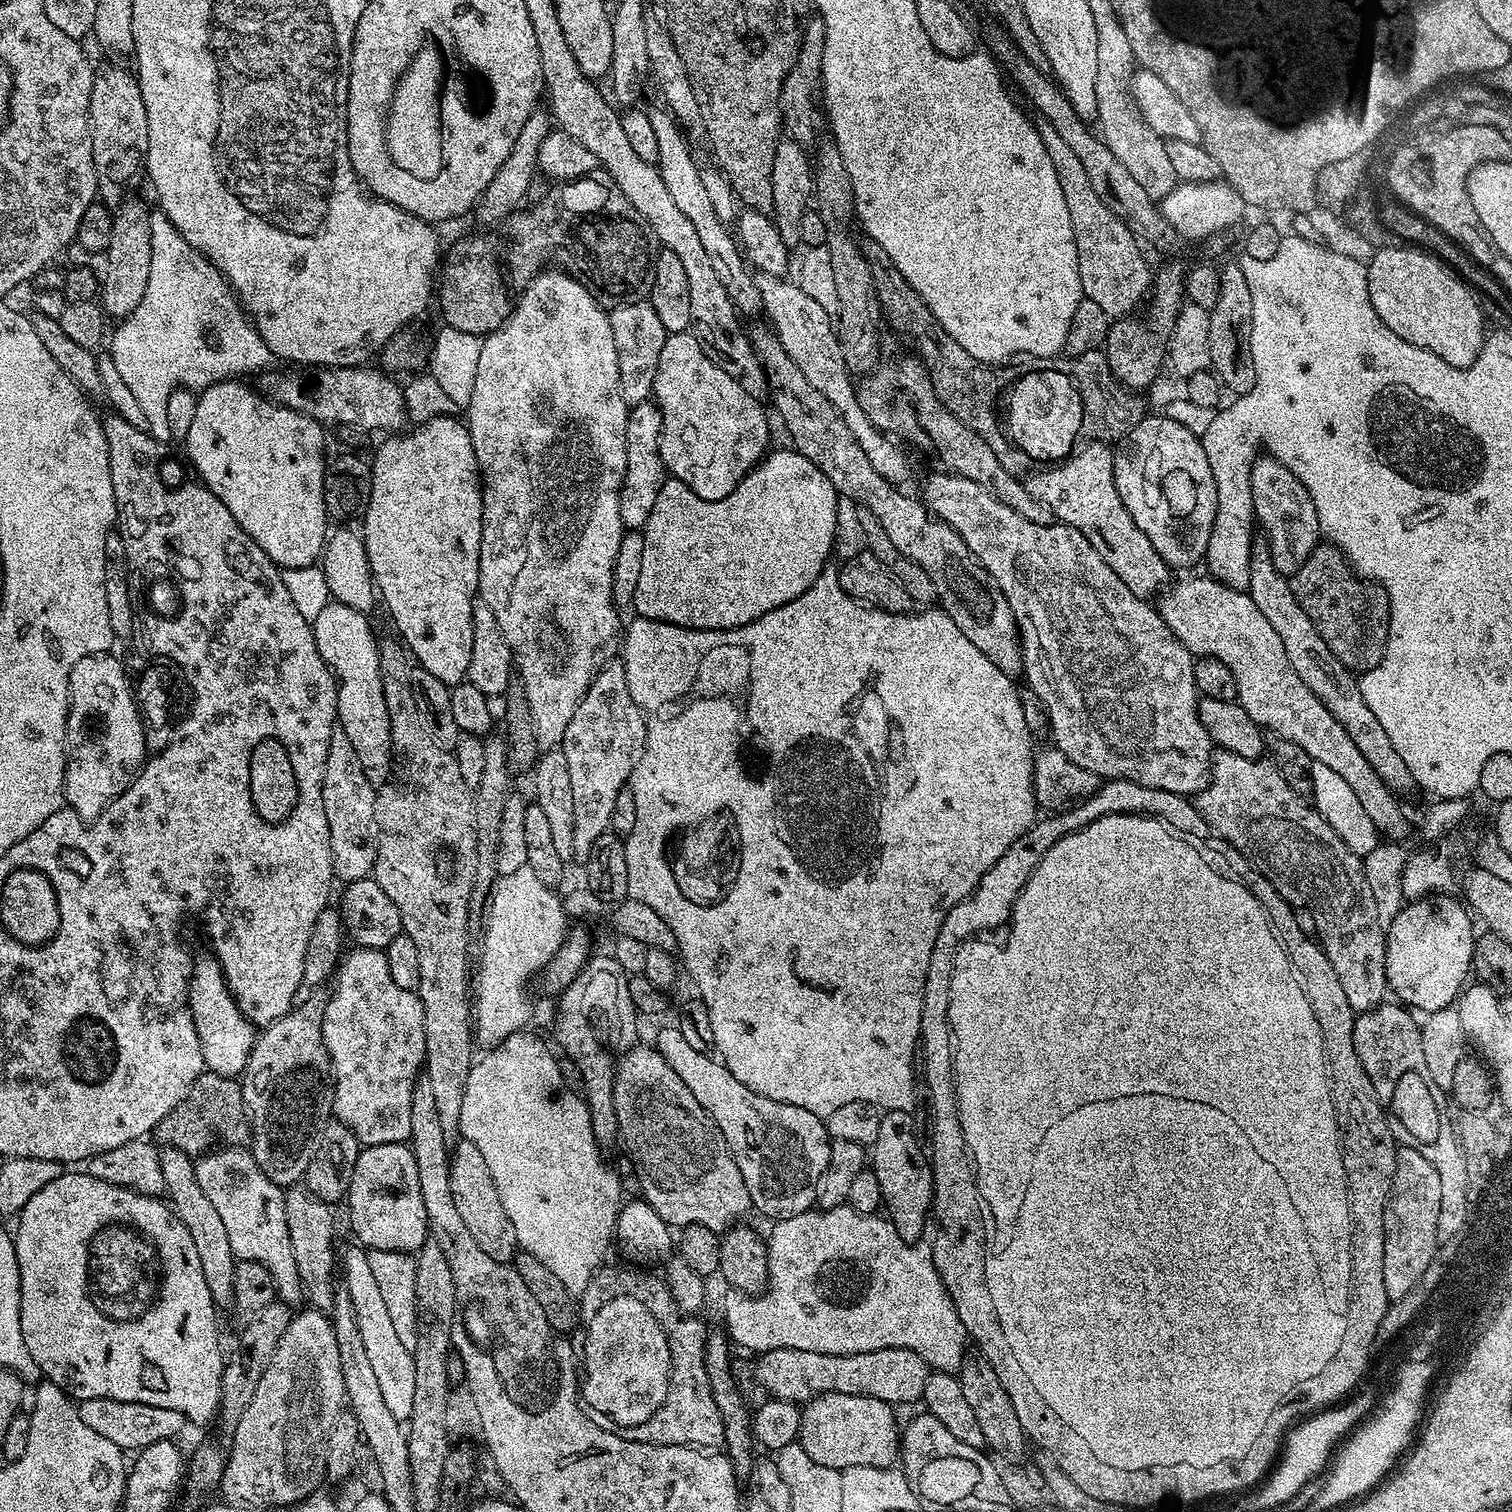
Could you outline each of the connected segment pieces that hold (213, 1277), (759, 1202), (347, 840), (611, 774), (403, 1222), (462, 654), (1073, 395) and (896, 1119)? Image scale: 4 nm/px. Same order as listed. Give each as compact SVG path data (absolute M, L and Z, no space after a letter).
M160 1148L162 1162L162 1178L166 1200L173 1212L190 1230L190 1239L198 1250L198 1258L202 1262L202 1278L206 1278L206 1286L210 1286L212 1300L217 1309L231 1309L236 1303L234 1298L234 1270L236 1269L236 1255L230 1250L230 1238L226 1234L226 1225L218 1210L214 1210L214 1202L202 1194L202 1186L198 1186L198 1174L193 1157L187 1156L177 1148Z
M679 1027L662 1029L654 1039L654 1047L686 1086L692 1088L693 1094L711 1109L714 1122L718 1130L726 1134L734 1162L742 1172L752 1208L776 1220L789 1220L794 1214L809 1211L817 1203L820 1182L830 1162L832 1140L827 1123L810 1114L810 1110L802 1110L802 1106L790 1106L754 1094L754 1090L742 1086L719 1059L694 1050L694 1046L682 1038Z
M333 731L326 754L322 778L322 810L326 810L326 826L330 826L332 875L337 881L367 880L376 867L376 823L374 802L376 788L366 778L358 754L342 731Z
M609 662L601 668L586 690L570 726L566 726L562 750L566 754L566 770L570 770L570 786L574 790L574 850L572 860L584 866L590 858L590 850L600 835L609 831L614 814L614 802L618 802L618 790L622 790L632 779L634 766L644 753L648 727L644 714L630 698L630 686L626 682L626 670L623 663Z
M407 1143L370 1144L361 1147L350 1168L346 1205L352 1211L352 1228L365 1249L415 1254L429 1239L428 1219L418 1186L418 1166Z
M445 415L433 418L430 421L426 421L424 424L413 427L413 432L405 431L403 434L393 435L380 449L376 452L376 457L371 457L370 463L372 466L372 489L370 490L370 506L364 511L362 517L362 523L364 523L364 530L362 529L362 537L364 541L365 552L368 555L369 570L372 572L372 578L375 583L375 591L378 593L379 599L384 599L384 604L388 607L388 612L392 615L392 620L396 623L396 628L401 632L399 635L402 637L403 643L406 645L407 651L414 657L415 663L419 667L424 668L430 674L434 674L434 678L438 678L438 682L447 684L449 686L455 686L457 684L465 683L468 675L468 667L470 666L470 650L472 649L472 606L477 603L478 593L480 590L480 543L482 542L482 514L484 513L484 494L482 491L482 481L480 478L480 467L476 461L476 455L474 454L474 446L472 445L472 439L468 433L465 421L463 419L456 420L455 415Z
M1044 366L1042 370L1034 370L1032 372L1026 373L1022 378L1018 379L1016 384L1012 388L1010 394L1010 400L1008 402L1008 426L1006 422L1006 432L1013 445L1016 446L1020 451L1022 451L1025 457L1028 457L1031 461L1034 460L1048 460L1044 462L1059 462L1066 457L1070 456L1075 449L1076 438L1079 439L1081 435L1081 422L1082 422L1082 402L1081 394L1076 388L1076 384L1073 383L1072 379L1064 373L1064 371L1055 371L1051 366Z
M901 1109L885 1111L880 1117L878 1138L870 1145L870 1171L878 1178L878 1186L882 1186L883 1211L894 1230L898 1230L898 1238L907 1244L925 1239L924 1227L929 1227L932 1211L932 1165L925 1145L920 1145L912 1114Z

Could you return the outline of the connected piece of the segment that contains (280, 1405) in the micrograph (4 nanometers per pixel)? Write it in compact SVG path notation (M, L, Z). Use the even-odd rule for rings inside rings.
M311 1306L305 1309L305 1312L297 1311L290 1326L286 1326L286 1334L282 1334L278 1350L274 1350L274 1358L270 1358L270 1366L266 1366L266 1374L262 1374L262 1382L258 1382L258 1390L254 1390L254 1398L246 1406L246 1414L242 1414L242 1422L230 1434L232 1449L227 1449L218 1489L227 1503L242 1504L249 1509L296 1506L307 1501L320 1483L325 1483L326 1438L345 1407L346 1397L332 1321Z

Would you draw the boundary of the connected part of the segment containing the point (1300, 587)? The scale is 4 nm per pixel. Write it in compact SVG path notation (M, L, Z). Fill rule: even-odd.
M1321 542L1290 577L1294 598L1306 610L1310 622L1330 646L1330 654L1354 674L1374 670L1384 657L1390 630L1390 602L1386 590L1356 575L1343 552L1334 544Z

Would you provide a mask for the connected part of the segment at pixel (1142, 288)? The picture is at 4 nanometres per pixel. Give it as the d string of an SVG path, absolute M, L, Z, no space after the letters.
M1044 122L1039 125L1039 130L1054 170L1058 174L1062 198L1066 198L1066 210L1070 210L1070 226L1074 226L1074 259L1076 277L1080 280L1079 291L1090 302L1102 306L1108 317L1127 317L1135 313L1132 311L1136 307L1139 309L1142 301L1149 295L1154 268L1148 265L1148 260L1144 257L1145 249L1141 241L1137 240L1132 231L1109 210L1106 202L1098 198L1094 186L1090 186L1090 178L1086 178L1086 170L1082 170L1082 162L1078 162L1074 150L1070 150L1070 146L1066 146L1066 142L1058 138L1054 126Z

